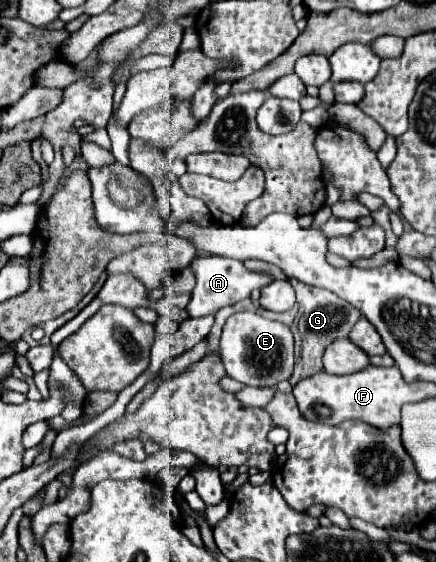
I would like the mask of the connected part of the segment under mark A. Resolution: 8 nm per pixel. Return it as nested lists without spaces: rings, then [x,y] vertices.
[[[207,255],[207,257],[199,257],[199,259],[195,257],[189,267],[197,277],[197,285],[195,285],[191,301],[187,305],[189,317],[203,317],[203,315],[215,313],[225,305],[233,305],[233,303],[249,297],[253,289],[263,289],[269,281],[273,281],[273,277],[267,273],[249,271],[241,261],[219,257],[219,255]]]

